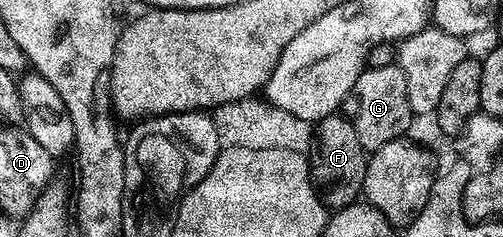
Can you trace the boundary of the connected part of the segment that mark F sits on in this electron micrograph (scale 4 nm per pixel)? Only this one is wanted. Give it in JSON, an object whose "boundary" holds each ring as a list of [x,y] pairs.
{"boundary":[[[334,113],[318,119],[312,132],[312,146],[307,152],[309,178],[330,208],[345,207],[358,202],[365,189],[367,153],[359,145],[353,120],[345,113]]]}

